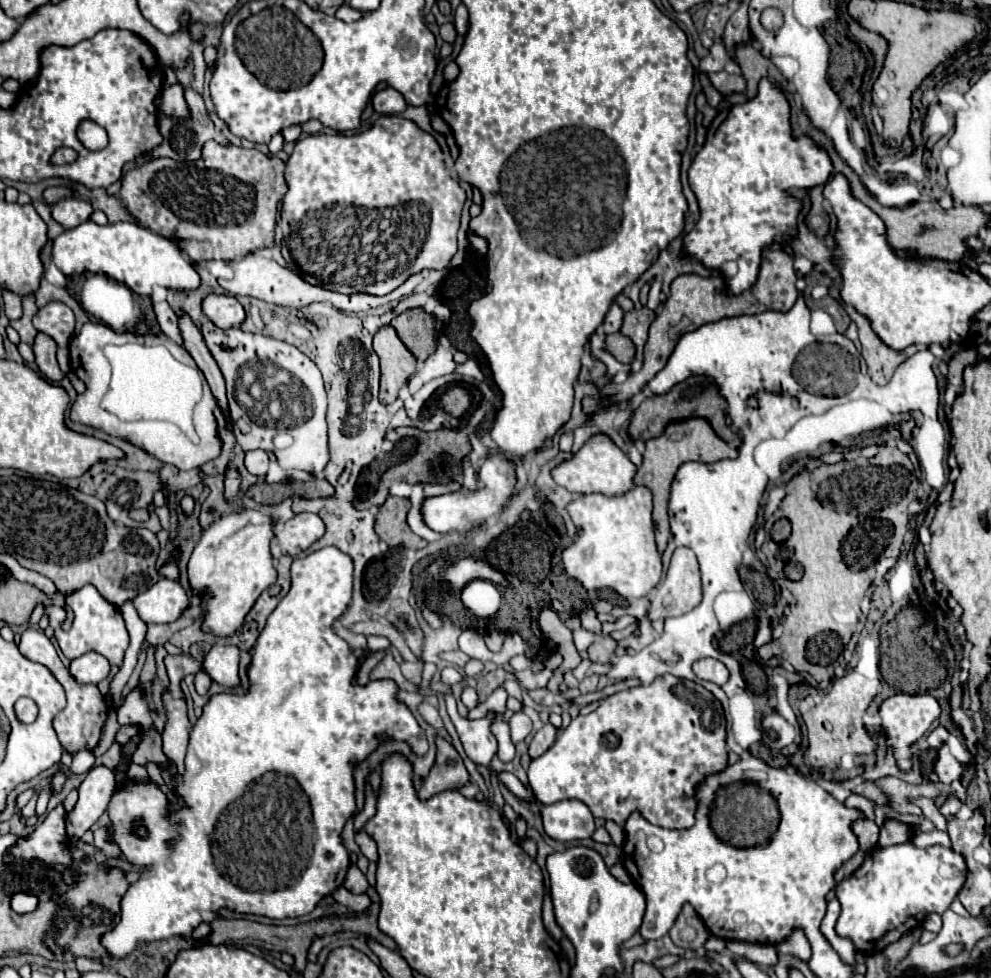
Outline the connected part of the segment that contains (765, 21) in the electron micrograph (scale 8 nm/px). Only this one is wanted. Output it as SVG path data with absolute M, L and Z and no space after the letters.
M763 14L761 24L765 30L777 30L779 26L783 26L783 14Z

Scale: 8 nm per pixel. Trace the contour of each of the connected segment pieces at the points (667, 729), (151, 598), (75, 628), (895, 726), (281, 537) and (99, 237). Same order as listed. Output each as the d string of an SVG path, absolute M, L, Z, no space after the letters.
M659 676L649 686L637 686L637 688L629 688L629 690L617 692L617 694L605 698L595 712L591 712L587 716L573 718L571 724L563 732L559 732L555 744L543 756L531 760L527 776L529 776L529 784L531 784L531 790L533 790L535 798L537 798L537 802L541 802L545 806L555 804L559 800L575 798L575 800L581 800L583 804L587 804L589 810L593 812L593 816L605 818L605 820L613 820L619 826L625 826L625 820L629 818L629 814L639 810L651 824L657 824L657 826L663 826L663 828L687 828L687 826L693 826L693 822L695 822L695 806L697 806L697 802L695 802L695 786L699 782L703 782L705 776L721 772L725 768L727 768L725 714L723 714L721 702L709 690L705 690L703 686L699 686L699 684L691 682L691 680L681 680L681 678L675 678L675 676Z
M159 578L155 586L133 600L133 606L145 624L175 622L189 608L189 596L185 592L179 582Z
M85 584L79 592L67 596L65 598L65 606L73 610L73 624L71 624L69 630L63 630L61 628L61 618L67 618L67 614L65 614L63 608L55 608L55 606L47 606L45 608L45 614L49 614L49 618L51 618L51 626L55 628L55 638L59 642L63 654L69 660L75 660L81 654L85 654L87 650L95 650L95 652L103 654L113 666L119 666L121 668L125 650L129 646L129 632L125 628L125 622L121 618L119 608L111 606L99 594L99 590L95 586L91 586L91 584Z
M895 694L891 698L887 698L881 704L879 716L881 716L881 730L887 736L887 744L891 748L895 748L897 754L897 762L903 770L909 770L911 762L909 762L909 744L919 740L929 726L933 724L933 720L937 720L941 714L941 706L933 696L909 696L909 694Z
M297 514L277 530L277 544L283 554L303 556L321 536L325 524L317 514Z
M89 220L77 228L65 230L53 242L51 260L65 276L83 272L105 274L145 296L149 296L155 286L175 290L195 290L199 286L199 274L195 272L191 260L181 254L175 242L131 222L99 226Z

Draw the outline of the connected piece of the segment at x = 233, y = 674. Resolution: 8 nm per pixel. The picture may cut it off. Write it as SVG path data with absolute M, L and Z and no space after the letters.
M215 644L203 658L203 670L225 688L237 688L239 680L239 650L235 646Z

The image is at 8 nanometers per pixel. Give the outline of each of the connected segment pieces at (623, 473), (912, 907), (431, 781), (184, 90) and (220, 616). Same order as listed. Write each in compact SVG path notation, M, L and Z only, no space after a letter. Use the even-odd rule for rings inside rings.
M595 436L589 440L571 460L561 464L559 468L553 470L555 482L575 494L605 494L605 496L623 496L629 490L635 488L633 478L635 478L637 466L629 460L629 456L619 450L611 440L605 436Z
M913 842L871 850L865 862L835 886L841 914L835 932L849 938L857 952L877 954L923 924L927 914L943 914L965 882L965 858L951 848L917 848Z
M437 738L437 760L425 778L419 798L427 800L443 790L459 790L469 782L469 772L457 750L443 738Z
M163 68L163 86L165 86L165 90L161 94L163 96L163 108L161 110L167 114L165 116L163 112L159 112L159 132L163 136L163 142L149 152L151 158L167 156L167 158L173 158L173 160L179 160L179 162L195 162L195 160L201 158L201 150L203 150L203 144L207 140L215 140L223 146L227 144L225 138L221 136L221 132L215 130L211 118L207 116L205 104L203 104L203 98L201 98L199 92L195 92L191 86L181 86L177 76L167 68ZM171 84L175 84L175 86L171 86ZM187 106L189 106L189 118L187 118Z
M233 510L203 530L201 542L195 546L187 564L189 584L193 590L207 590L211 598L205 602L205 630L215 636L231 636L245 620L259 594L277 580L271 556L271 540L275 538L273 522L267 514L255 510Z

